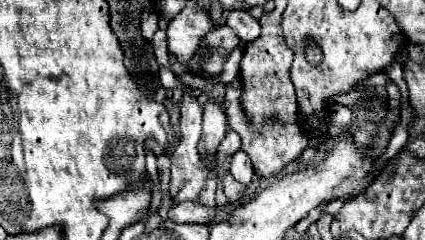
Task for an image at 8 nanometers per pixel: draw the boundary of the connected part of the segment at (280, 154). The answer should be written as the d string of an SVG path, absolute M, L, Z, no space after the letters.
M235 79L233 83L227 85L225 105L223 107L225 107L225 115L227 115L227 121L229 121L229 127L241 137L241 149L251 157L255 171L261 177L275 175L287 163L295 161L307 149L307 145L309 145L309 133L307 133L307 129L303 129L299 125L289 125L289 123L267 123L261 129L253 127L249 123L247 115L243 113L243 107L241 107L241 87L243 87L241 79Z

